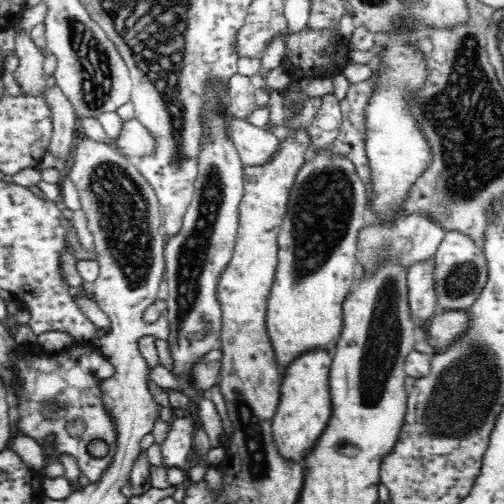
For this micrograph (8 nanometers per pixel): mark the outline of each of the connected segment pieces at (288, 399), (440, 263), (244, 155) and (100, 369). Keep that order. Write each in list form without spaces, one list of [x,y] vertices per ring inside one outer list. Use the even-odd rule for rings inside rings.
[[[314,348],[298,354],[281,370],[280,400],[272,420],[274,442],[284,458],[300,460],[320,438],[326,422],[330,420],[331,402],[328,374],[333,357],[328,350]]]
[[[450,230],[445,234],[441,245],[433,256],[435,264],[434,282],[438,308],[442,310],[460,310],[469,308],[481,295],[488,280],[488,263],[483,247],[467,234]]]
[[[231,117],[227,128],[245,166],[266,164],[278,150],[279,139],[263,127]]]
[[[74,343],[58,354],[47,355],[36,346],[36,350],[19,350],[17,360],[17,374],[23,380],[23,389],[19,392],[18,420],[19,432],[34,437],[42,445],[46,436],[53,437],[55,454],[70,454],[76,458],[76,462],[82,472],[88,478],[88,484],[97,483],[105,470],[112,464],[117,451],[117,428],[113,416],[109,414],[103,401],[101,388],[102,381],[115,375],[114,365],[107,357],[102,355],[94,344]],[[92,440],[104,440],[110,446],[110,454],[106,458],[90,458],[86,446]]]

